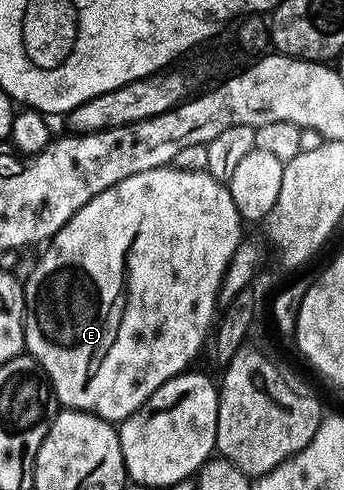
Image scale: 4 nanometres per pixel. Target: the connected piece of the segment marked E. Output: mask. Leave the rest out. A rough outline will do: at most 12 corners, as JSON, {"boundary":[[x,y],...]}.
{"boundary":[[144,170],[22,289],[57,403],[127,420],[187,371],[244,237],[229,187]]}

